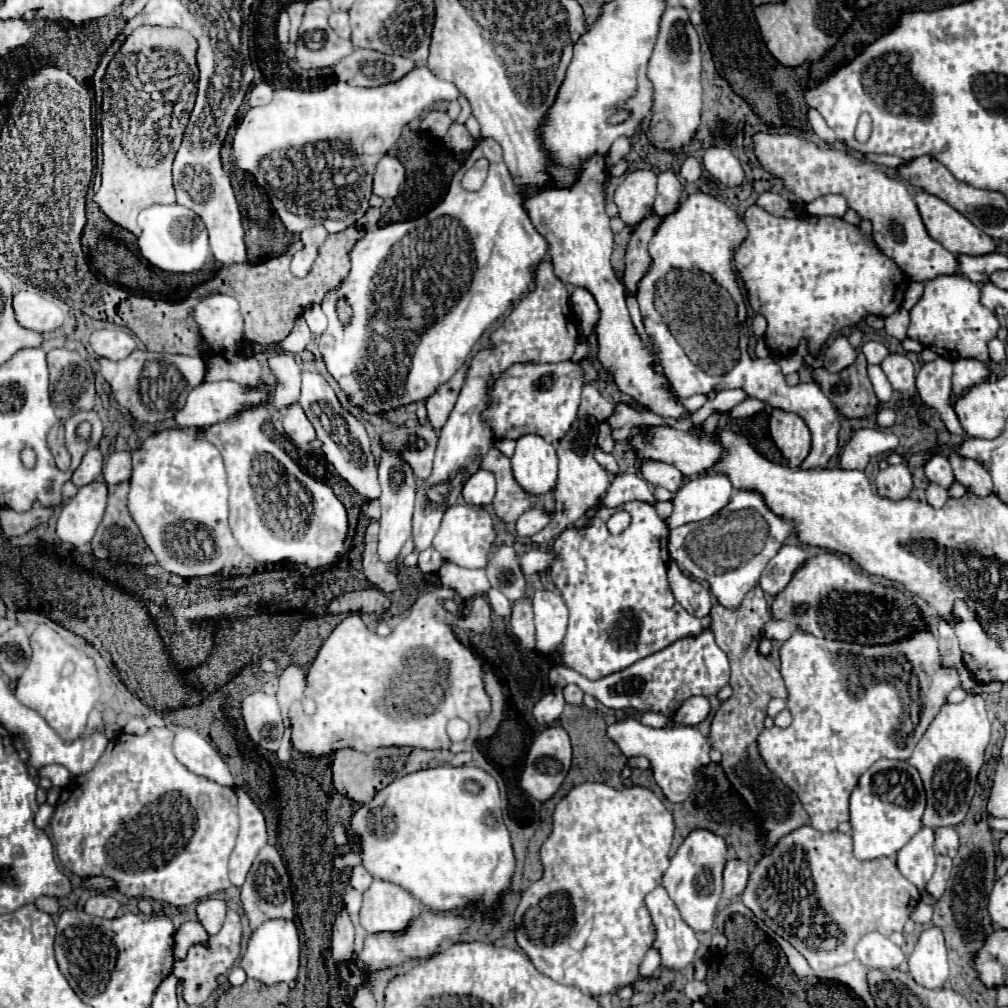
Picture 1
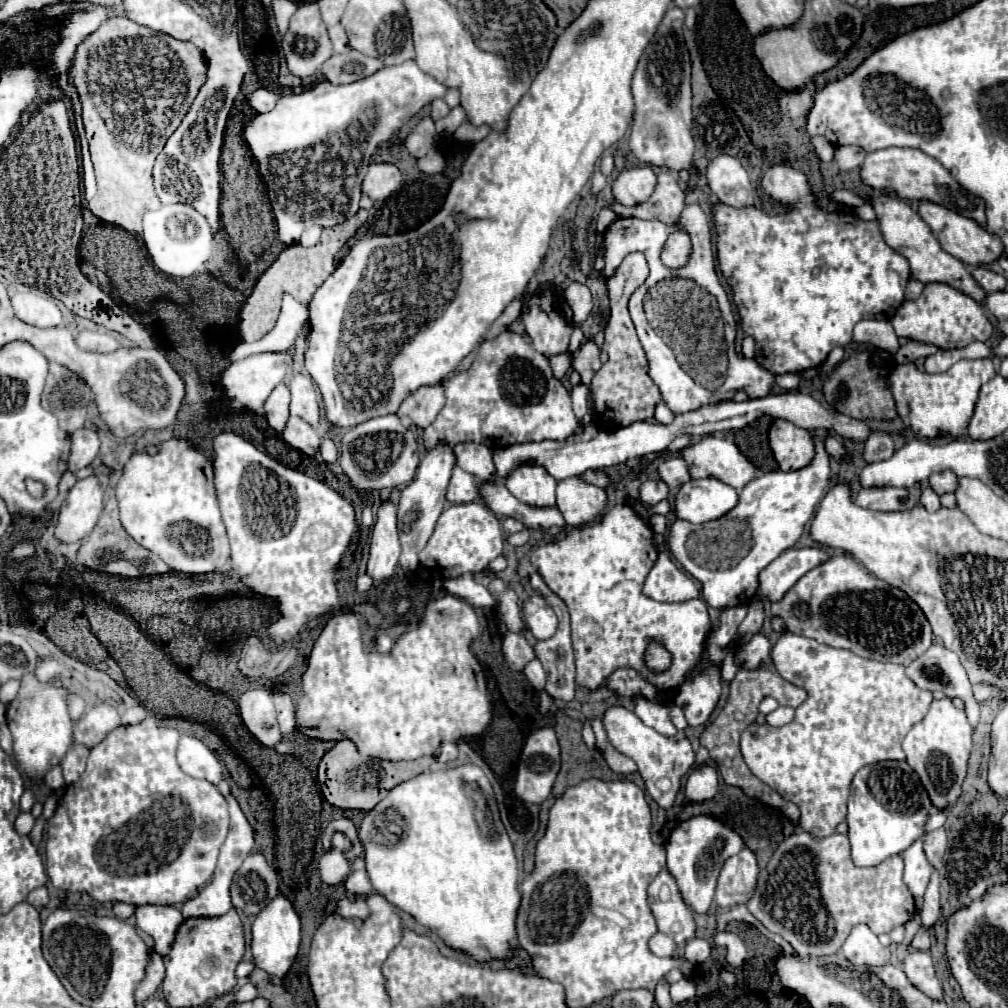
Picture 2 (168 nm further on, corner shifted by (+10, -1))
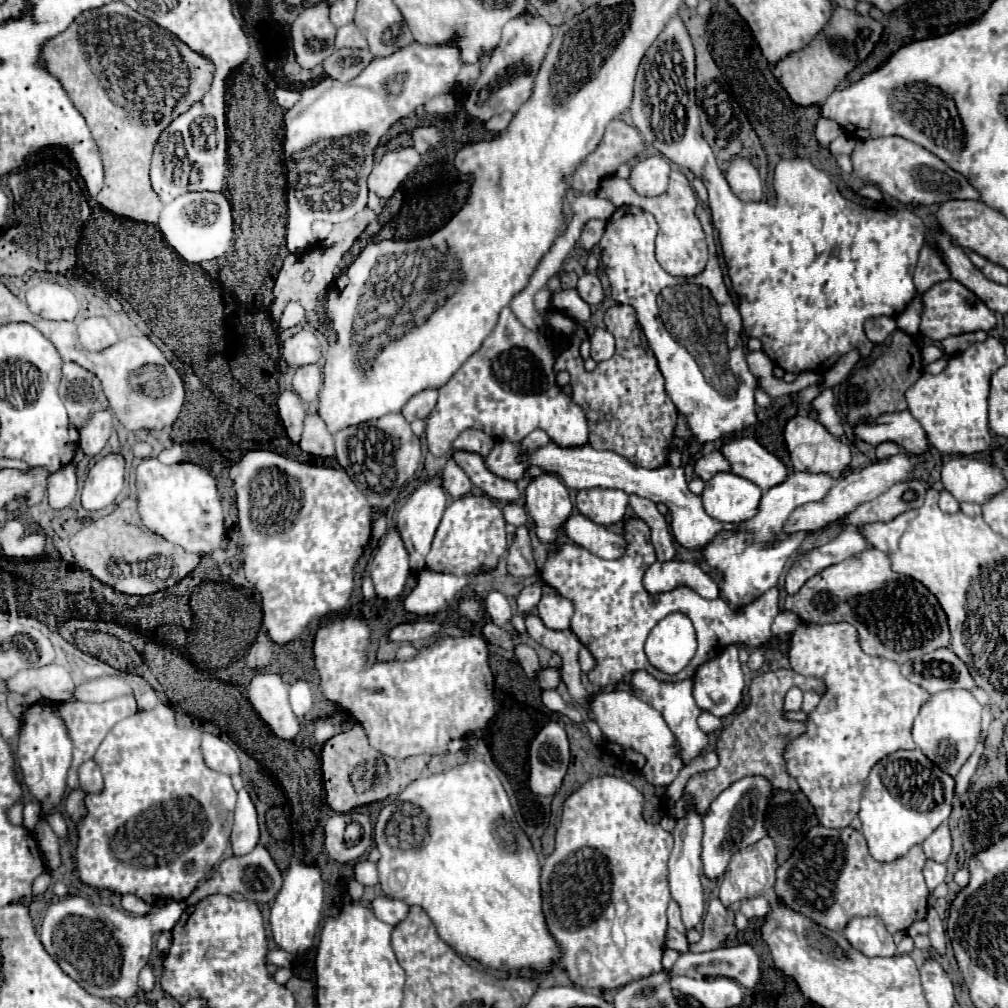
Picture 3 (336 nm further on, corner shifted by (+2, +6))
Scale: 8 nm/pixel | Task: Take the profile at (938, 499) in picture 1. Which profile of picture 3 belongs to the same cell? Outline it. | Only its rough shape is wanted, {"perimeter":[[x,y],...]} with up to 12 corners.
{"perimeter":[[940,493],[940,509],[944,513],[956,513],[958,501],[948,493]]}

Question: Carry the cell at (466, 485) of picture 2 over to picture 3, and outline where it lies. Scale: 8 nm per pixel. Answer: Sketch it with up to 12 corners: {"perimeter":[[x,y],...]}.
{"perimeter":[[454,459],[442,469],[446,491],[464,497],[472,491],[472,481]]}

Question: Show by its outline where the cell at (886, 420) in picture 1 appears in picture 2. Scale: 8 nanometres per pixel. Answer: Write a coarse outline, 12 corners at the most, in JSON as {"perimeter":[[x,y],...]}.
{"perimeter":[[874,432],[864,444],[864,460],[880,462],[894,454],[888,432]]}

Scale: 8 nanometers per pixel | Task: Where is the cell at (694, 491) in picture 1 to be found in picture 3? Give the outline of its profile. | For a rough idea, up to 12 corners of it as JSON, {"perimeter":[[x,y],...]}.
{"perimeter":[[716,473],[700,497],[710,517],[738,523],[758,511],[762,489]]}

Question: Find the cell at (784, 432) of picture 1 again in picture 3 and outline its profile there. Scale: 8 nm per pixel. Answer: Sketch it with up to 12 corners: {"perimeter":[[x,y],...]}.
{"perimeter":[[814,417],[784,427],[794,471],[830,473],[850,463],[850,449]]}

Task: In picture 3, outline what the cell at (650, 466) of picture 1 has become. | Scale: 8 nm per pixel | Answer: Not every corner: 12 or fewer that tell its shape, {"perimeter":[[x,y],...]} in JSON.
{"perimeter":[[720,451],[706,453],[694,463],[696,477],[708,481],[730,471]]}

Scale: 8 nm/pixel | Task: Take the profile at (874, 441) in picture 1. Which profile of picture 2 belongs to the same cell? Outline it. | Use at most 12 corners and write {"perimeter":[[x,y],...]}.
{"perimeter":[[834,436],[824,438],[824,448],[830,456],[842,460],[844,448]]}

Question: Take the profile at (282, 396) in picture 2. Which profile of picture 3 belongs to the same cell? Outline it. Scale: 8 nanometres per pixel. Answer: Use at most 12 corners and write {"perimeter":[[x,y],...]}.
{"perimeter":[[294,391],[278,397],[280,419],[298,443],[306,409]]}

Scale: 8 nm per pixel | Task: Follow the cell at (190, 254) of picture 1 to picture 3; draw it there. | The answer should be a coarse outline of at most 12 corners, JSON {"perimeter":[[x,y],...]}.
{"perimeter":[[186,193],[158,223],[190,265],[234,243],[224,193]]}

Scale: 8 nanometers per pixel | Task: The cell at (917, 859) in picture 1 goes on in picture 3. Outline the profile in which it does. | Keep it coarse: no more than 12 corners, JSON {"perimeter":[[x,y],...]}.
{"perimeter":[[926,861],[924,879],[930,891],[928,905],[936,899],[932,891],[944,881],[946,867],[936,861]]}

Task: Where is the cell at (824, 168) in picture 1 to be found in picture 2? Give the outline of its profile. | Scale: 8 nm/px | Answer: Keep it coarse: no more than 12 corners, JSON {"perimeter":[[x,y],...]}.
{"perimeter":[[870,200],[886,244],[912,278],[944,282],[982,304],[986,292],[904,200]]}

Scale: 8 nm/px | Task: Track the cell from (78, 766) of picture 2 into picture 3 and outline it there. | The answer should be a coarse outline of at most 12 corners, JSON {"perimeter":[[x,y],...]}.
{"perimeter":[[92,759],[80,765],[84,793],[102,791],[102,773]]}

